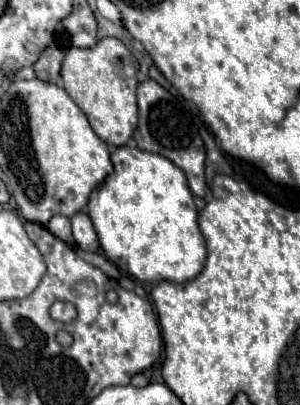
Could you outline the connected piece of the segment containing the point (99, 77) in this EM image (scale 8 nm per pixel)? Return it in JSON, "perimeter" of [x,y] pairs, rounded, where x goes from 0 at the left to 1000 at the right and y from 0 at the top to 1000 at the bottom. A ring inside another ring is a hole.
{"perimeter":[[[353,91],[300,121],[227,121],[207,156],[207,200],[247,254],[287,279],[320,333],[360,358],[407,363],[440,338],[460,304],[453,210],[460,151],[400,96]]]}

